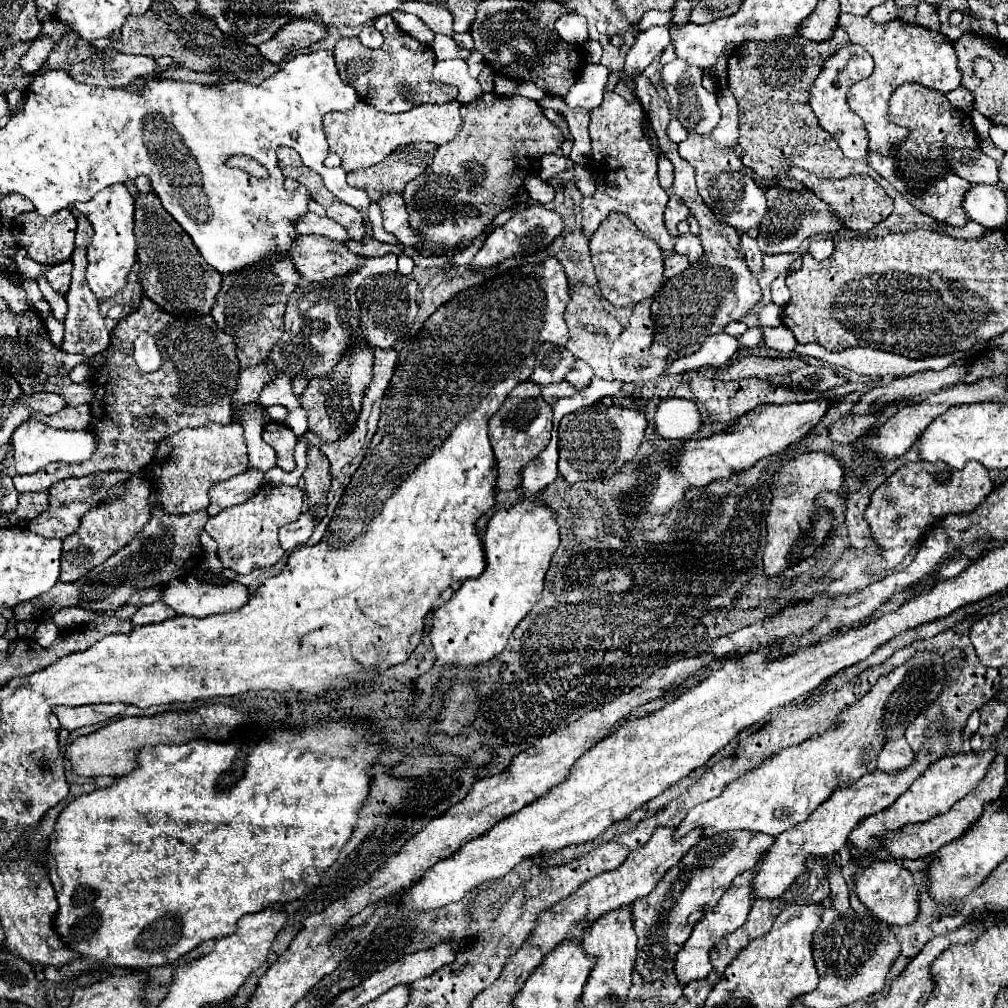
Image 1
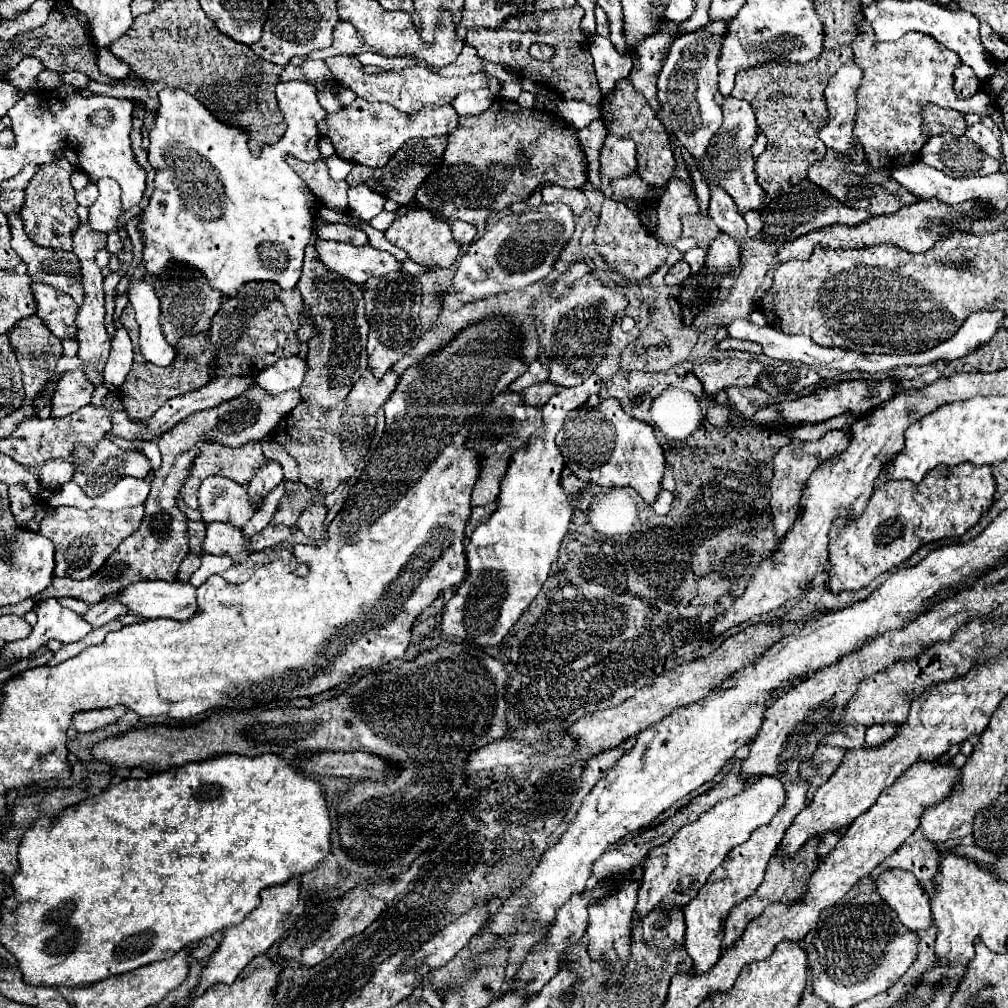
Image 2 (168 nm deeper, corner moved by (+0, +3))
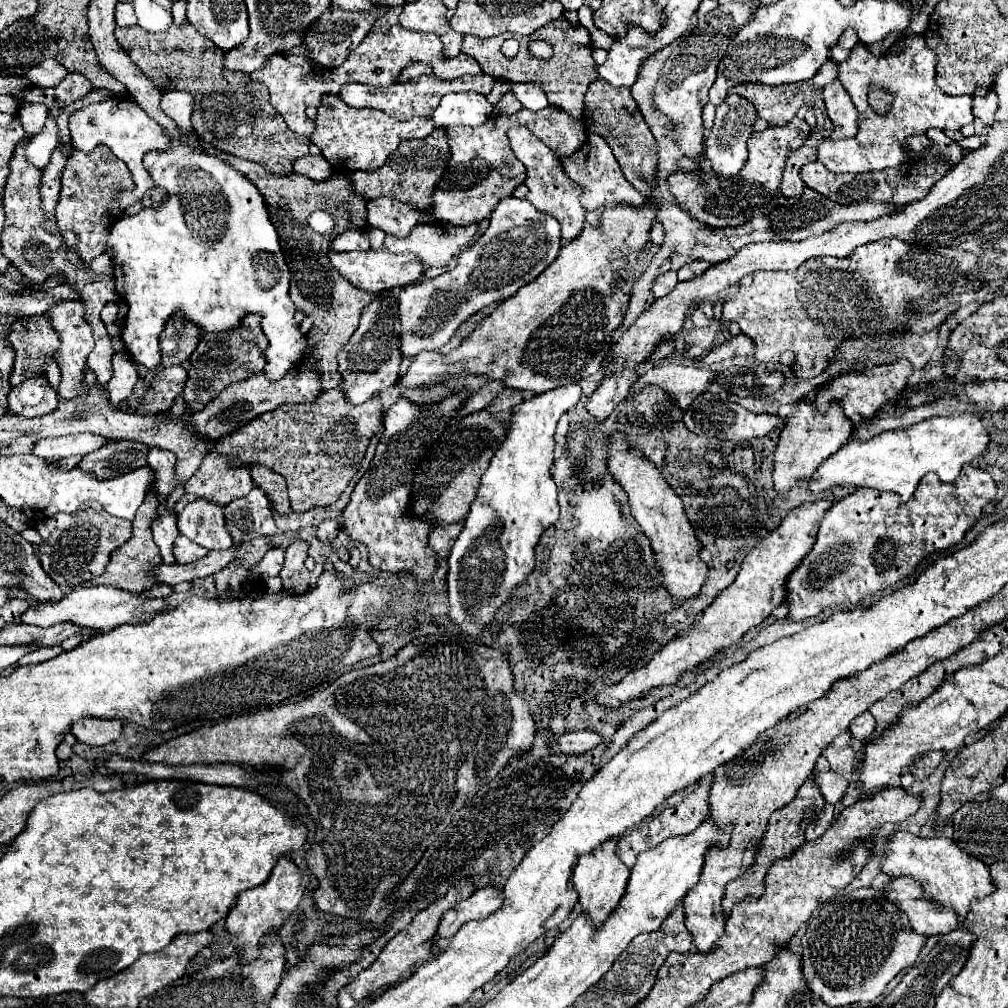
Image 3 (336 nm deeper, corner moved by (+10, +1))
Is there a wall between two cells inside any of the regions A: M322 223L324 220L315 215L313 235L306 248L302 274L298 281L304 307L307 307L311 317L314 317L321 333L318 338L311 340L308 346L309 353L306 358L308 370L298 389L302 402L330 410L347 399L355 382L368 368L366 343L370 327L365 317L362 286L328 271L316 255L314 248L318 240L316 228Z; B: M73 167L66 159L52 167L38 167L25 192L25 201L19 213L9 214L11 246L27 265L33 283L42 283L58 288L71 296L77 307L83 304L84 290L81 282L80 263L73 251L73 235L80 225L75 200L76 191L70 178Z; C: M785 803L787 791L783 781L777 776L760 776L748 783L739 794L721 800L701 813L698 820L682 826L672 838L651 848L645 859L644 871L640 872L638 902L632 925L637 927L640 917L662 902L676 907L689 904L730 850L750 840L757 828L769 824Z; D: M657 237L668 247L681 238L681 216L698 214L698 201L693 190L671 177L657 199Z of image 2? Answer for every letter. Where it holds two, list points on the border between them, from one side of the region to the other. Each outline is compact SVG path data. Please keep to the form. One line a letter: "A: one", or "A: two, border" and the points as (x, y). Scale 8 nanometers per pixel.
A: one
B: two, border (18, 213), (24, 232), (34, 243), (42, 247), (50, 247), (53, 250), (71, 251)
C: one
D: one

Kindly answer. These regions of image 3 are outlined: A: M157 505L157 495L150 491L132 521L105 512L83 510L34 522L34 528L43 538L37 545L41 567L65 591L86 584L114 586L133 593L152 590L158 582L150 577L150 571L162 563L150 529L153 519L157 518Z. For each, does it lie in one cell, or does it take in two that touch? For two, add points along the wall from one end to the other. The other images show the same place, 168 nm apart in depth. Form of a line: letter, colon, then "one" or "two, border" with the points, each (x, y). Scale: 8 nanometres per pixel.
A: two, border (132, 521), (131, 535), (110, 554), (104, 571), (88, 583)

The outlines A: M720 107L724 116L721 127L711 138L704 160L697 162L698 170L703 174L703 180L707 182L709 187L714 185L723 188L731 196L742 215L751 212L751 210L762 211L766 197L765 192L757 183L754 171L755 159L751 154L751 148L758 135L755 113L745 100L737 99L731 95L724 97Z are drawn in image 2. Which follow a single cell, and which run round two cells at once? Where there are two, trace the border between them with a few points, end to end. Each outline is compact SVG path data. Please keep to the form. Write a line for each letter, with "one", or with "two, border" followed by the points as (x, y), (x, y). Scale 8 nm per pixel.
A: one

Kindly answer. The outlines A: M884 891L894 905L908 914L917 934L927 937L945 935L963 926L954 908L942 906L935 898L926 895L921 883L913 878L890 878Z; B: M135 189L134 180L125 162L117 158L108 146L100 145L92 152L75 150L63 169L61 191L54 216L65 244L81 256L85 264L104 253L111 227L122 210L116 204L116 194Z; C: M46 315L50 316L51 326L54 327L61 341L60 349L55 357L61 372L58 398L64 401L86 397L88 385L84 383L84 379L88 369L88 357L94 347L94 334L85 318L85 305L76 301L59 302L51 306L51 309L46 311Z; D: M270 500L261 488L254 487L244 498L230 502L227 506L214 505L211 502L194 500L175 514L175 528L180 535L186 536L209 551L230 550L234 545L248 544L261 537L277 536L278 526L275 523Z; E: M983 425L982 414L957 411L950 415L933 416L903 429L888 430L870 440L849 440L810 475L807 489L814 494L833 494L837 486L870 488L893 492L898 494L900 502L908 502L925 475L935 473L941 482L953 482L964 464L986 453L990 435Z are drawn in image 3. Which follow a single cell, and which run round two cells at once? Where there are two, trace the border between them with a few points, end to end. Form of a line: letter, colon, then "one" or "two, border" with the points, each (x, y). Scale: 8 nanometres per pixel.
A: one
B: one
C: one
D: two, border (224, 507), (224, 526), (234, 544)
E: one

